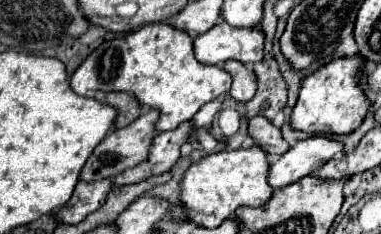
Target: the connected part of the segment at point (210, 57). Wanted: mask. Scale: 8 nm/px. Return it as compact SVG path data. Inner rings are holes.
M220 20L208 32L194 38L194 54L202 64L222 64L230 58L244 64L256 64L264 58L264 34L256 28L234 28Z

